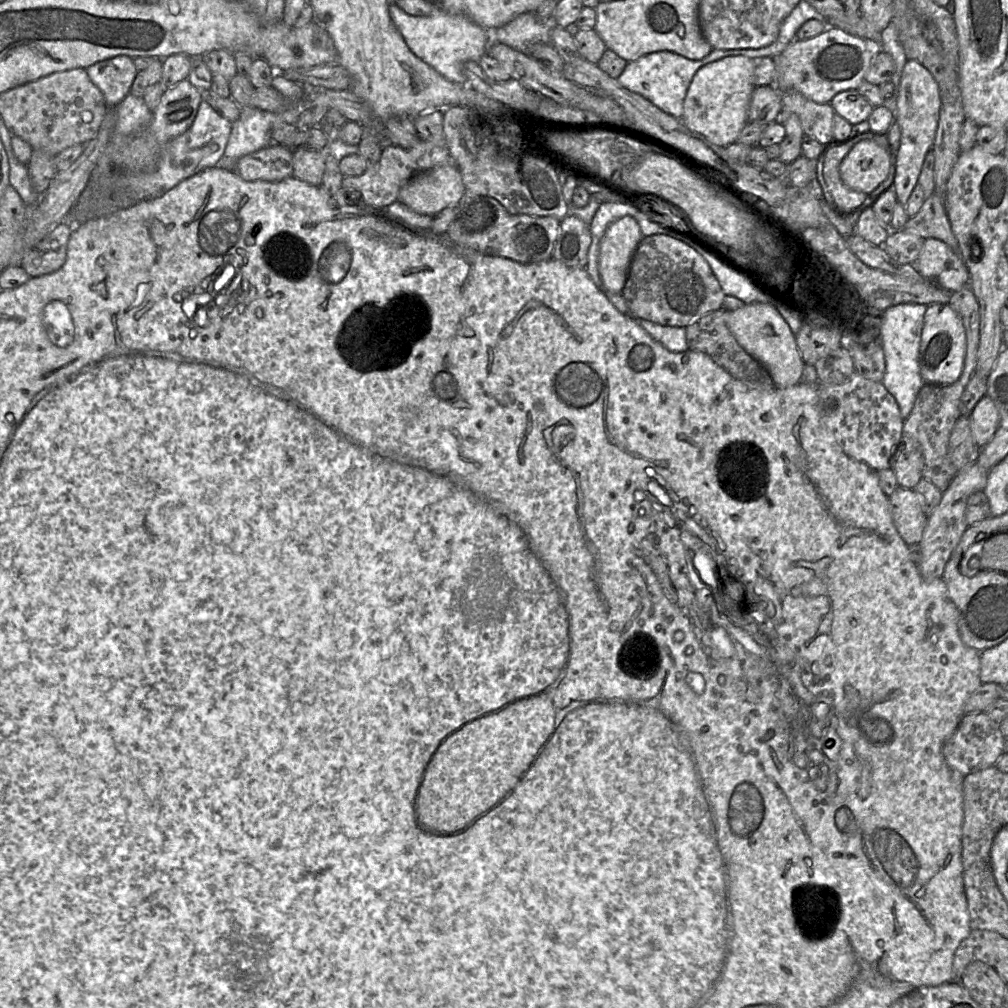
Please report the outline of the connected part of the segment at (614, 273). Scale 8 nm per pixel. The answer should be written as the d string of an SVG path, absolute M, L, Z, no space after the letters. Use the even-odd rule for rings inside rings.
M624 216L613 222L605 231L599 246L598 271L602 289L621 293L631 261L643 236L637 221Z

